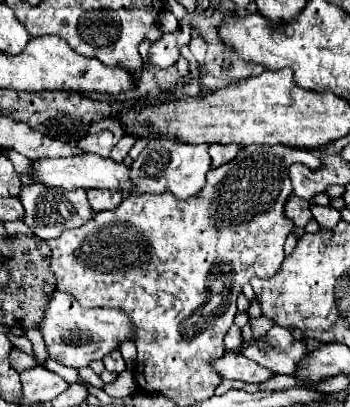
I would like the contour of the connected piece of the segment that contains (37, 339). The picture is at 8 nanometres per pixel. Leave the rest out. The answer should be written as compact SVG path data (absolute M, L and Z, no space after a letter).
M27 328L27 330L25 330L25 336L31 340L33 350L35 350L35 356L41 358L41 360L47 360L49 356L47 356L47 352L45 352L45 342L43 342L41 332L39 332L39 330L31 330L31 328Z

